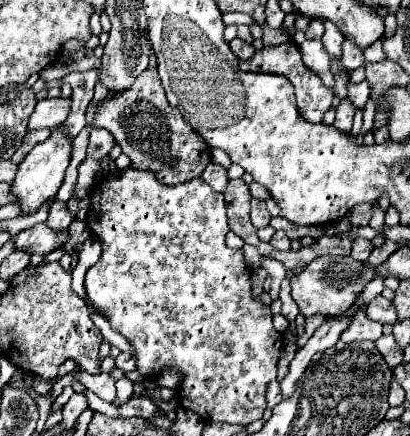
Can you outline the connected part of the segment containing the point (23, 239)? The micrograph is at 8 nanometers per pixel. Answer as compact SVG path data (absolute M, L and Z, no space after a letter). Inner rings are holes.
M41 222L17 234L17 250L25 250L29 254L49 254L61 248L67 240L69 240L69 228L55 232L45 222Z

